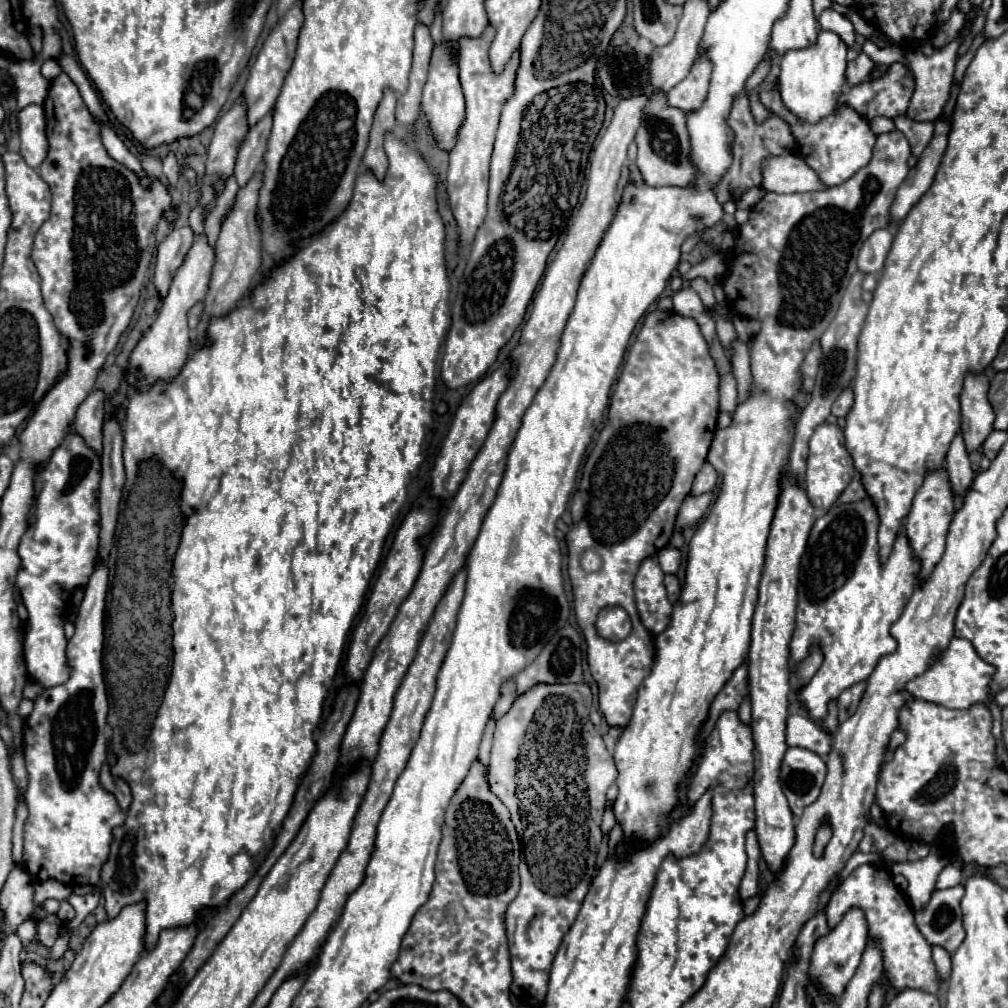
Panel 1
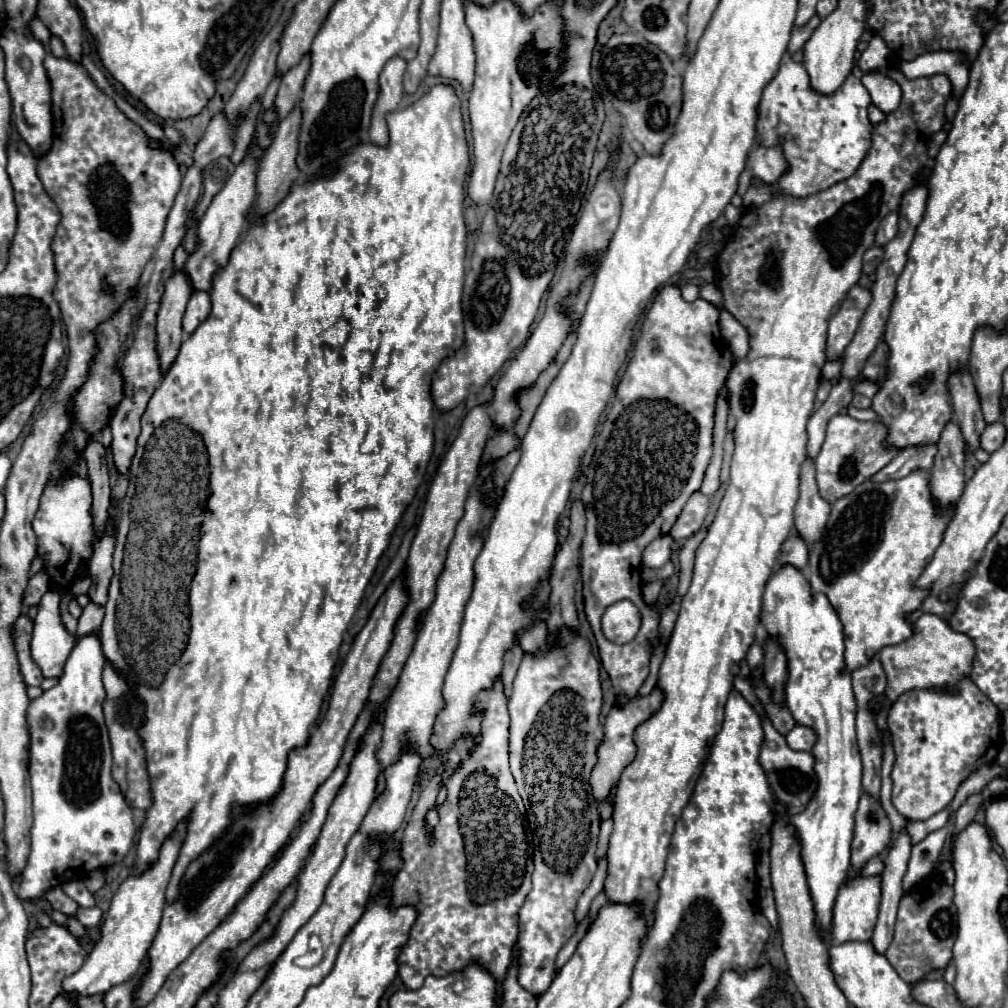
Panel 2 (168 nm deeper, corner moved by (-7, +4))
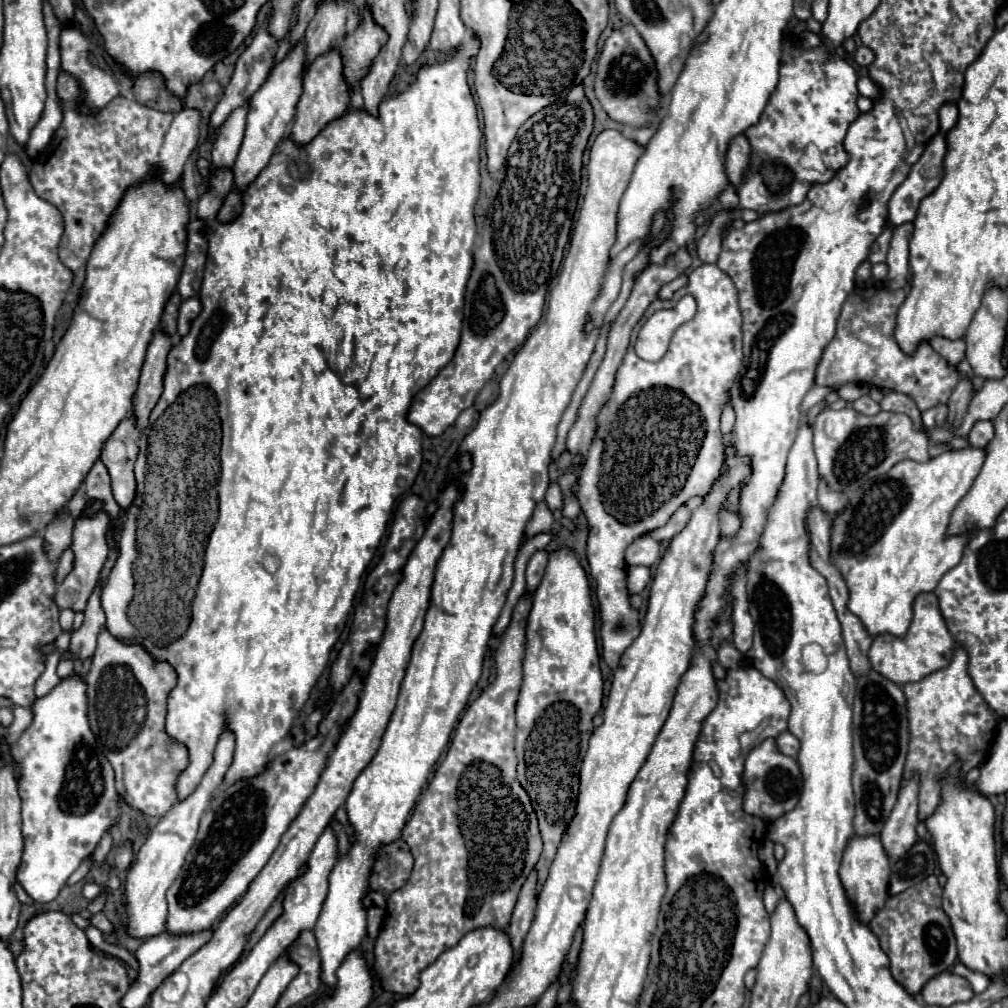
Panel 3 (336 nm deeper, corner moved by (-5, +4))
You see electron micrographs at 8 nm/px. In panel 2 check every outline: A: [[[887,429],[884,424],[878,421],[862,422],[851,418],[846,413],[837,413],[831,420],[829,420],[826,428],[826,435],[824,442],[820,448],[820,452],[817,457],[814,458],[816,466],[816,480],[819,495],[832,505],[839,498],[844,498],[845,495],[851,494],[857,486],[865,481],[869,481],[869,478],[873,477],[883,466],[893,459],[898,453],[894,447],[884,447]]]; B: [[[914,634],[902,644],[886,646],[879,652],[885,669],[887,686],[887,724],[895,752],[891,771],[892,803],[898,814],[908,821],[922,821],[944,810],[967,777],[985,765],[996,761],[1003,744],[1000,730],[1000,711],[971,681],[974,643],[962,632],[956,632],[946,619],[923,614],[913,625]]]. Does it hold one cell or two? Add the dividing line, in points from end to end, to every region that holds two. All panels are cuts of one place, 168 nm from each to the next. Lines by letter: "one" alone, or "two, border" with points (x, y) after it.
A: one
B: two, border (969, 677), (964, 677), (956, 685), (955, 693), (946, 690), (909, 689), (889, 704)

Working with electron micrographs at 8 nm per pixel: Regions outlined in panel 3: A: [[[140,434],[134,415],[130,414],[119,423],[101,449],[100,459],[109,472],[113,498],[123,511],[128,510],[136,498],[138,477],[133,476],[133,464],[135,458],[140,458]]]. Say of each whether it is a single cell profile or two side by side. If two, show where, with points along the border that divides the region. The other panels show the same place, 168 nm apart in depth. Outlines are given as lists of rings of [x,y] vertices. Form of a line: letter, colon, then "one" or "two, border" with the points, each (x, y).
A: one

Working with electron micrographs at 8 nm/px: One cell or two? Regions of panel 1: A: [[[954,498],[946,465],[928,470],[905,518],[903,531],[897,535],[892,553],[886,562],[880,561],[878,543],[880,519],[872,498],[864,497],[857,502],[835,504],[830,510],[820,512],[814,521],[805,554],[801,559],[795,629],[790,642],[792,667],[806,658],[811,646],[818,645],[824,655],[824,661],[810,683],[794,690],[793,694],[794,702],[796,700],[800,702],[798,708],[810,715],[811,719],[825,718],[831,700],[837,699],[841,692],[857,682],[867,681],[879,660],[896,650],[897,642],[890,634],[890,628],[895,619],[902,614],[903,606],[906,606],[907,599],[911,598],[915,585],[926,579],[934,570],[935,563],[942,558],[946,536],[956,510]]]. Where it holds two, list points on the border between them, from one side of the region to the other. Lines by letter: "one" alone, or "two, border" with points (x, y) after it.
A: two, border (903, 531), (920, 563), (917, 574), (918, 581)

